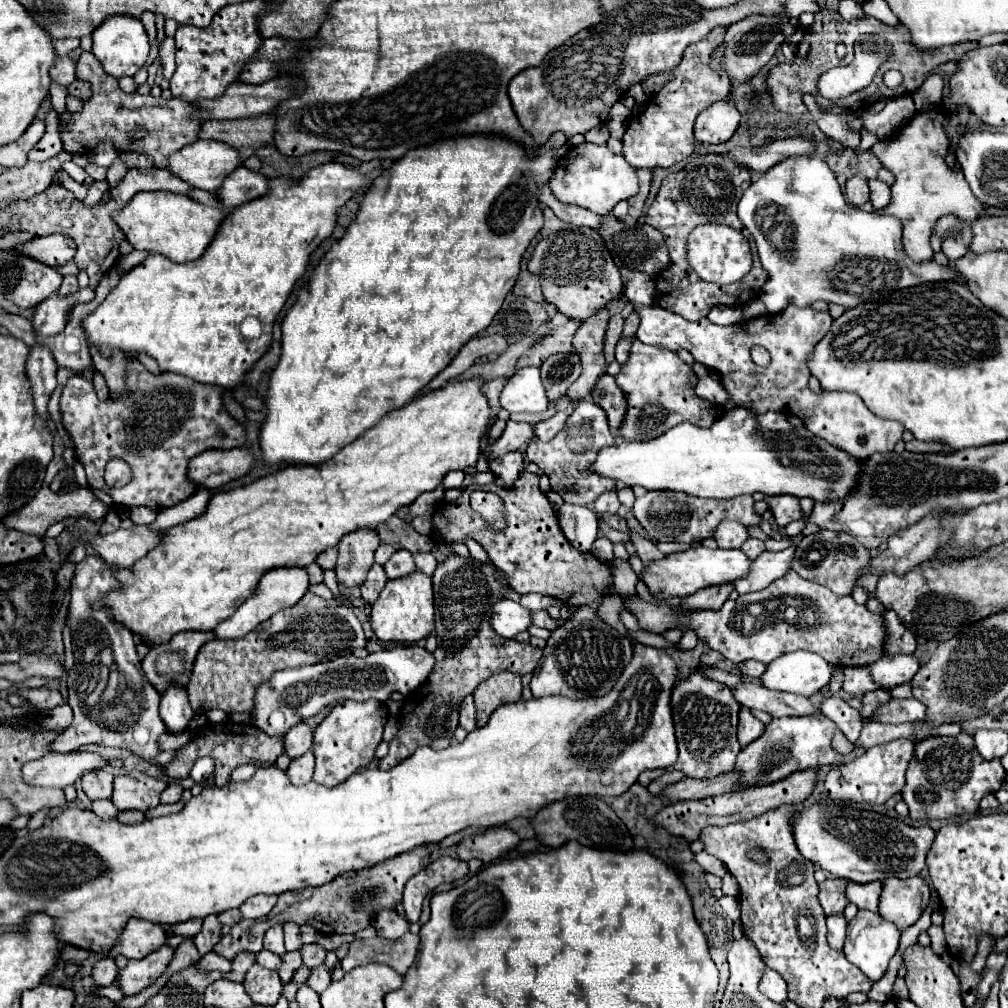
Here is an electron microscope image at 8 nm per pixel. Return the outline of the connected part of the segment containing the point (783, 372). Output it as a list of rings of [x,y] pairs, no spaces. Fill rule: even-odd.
[[[660,306],[636,308],[636,312],[640,314],[638,340],[670,350],[686,348],[696,362],[702,362],[706,368],[720,372],[720,382],[732,396],[732,402],[728,402],[726,408],[744,406],[756,412],[776,410],[794,414],[798,418],[804,418],[804,426],[812,434],[848,452],[854,458],[868,458],[874,452],[892,450],[894,444],[902,438],[904,426],[900,422],[874,416],[868,408],[864,408],[864,402],[856,394],[820,392],[818,396],[808,388],[808,358],[832,324],[828,312],[788,306],[784,312],[772,314],[772,320],[770,316],[760,316],[736,326],[716,326],[708,318],[690,322],[682,316],[676,316],[674,312],[666,312]],[[756,344],[762,344],[772,354],[768,368],[760,368],[752,362],[750,348]]]

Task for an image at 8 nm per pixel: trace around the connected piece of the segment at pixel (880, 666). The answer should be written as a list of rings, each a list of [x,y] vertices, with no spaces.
[[[894,654],[894,656],[882,656],[878,662],[868,664],[868,668],[870,668],[872,680],[878,686],[890,690],[894,686],[910,682],[912,676],[918,672],[920,664],[914,656]]]

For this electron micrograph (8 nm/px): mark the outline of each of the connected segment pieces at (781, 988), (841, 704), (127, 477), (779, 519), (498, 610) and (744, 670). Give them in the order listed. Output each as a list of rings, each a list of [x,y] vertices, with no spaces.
[[[770,968],[764,970],[764,976],[760,980],[760,992],[774,1002],[784,1002],[788,998],[788,986],[784,978]]]
[[[830,696],[822,702],[820,712],[824,716],[828,716],[832,722],[838,724],[838,728],[846,734],[846,738],[854,744],[858,740],[858,734],[864,726],[864,718],[860,716],[858,710],[854,710],[852,706],[848,706],[842,698],[838,696]]]
[[[114,458],[108,462],[106,466],[106,484],[112,486],[112,488],[120,488],[124,484],[128,484],[132,480],[132,468],[120,460],[120,458]]]
[[[778,494],[778,496],[766,496],[766,502],[770,510],[774,512],[776,524],[784,528],[786,524],[804,518],[804,512],[800,508],[800,500],[790,496],[790,494]]]
[[[500,600],[492,608],[490,624],[496,634],[504,638],[514,638],[516,634],[526,632],[532,626],[532,610],[512,600]]]
[[[748,660],[740,664],[740,674],[742,676],[752,676],[752,678],[760,678],[766,672],[766,666],[756,662],[756,660]]]

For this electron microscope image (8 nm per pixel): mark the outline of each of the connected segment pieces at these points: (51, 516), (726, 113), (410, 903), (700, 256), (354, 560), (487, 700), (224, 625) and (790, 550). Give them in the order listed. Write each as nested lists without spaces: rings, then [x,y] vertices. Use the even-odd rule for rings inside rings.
[[[54,435],[54,457],[46,468],[43,486],[38,490],[38,496],[34,496],[34,498],[30,500],[30,504],[26,504],[20,512],[14,512],[14,514],[10,514],[10,516],[4,518],[4,524],[6,524],[8,528],[16,528],[16,530],[20,530],[20,532],[34,534],[34,536],[44,536],[44,532],[48,530],[48,526],[52,526],[52,524],[56,524],[56,522],[62,522],[62,520],[66,520],[66,518],[90,518],[90,520],[100,520],[100,518],[106,516],[108,506],[106,506],[104,502],[100,502],[100,500],[96,498],[94,490],[88,488],[88,486],[86,486],[86,488],[78,488],[78,490],[68,492],[68,494],[66,494],[66,492],[52,492],[52,490],[50,490],[53,477],[64,468],[62,460],[64,448],[65,446],[59,435]]]
[[[722,100],[700,112],[694,124],[694,138],[704,144],[726,142],[736,132],[738,122],[740,112],[734,108],[734,104]]]
[[[442,856],[434,860],[428,868],[420,870],[416,876],[412,876],[404,888],[404,910],[408,916],[408,922],[418,922],[422,904],[426,896],[440,884],[450,884],[468,874],[468,864],[458,858]]]
[[[704,224],[704,226],[698,226],[692,234],[690,234],[690,240],[688,240],[688,262],[690,266],[698,272],[698,276],[702,280],[717,284],[730,284],[744,278],[748,272],[750,272],[750,266],[752,266],[752,252],[750,252],[750,244],[748,240],[732,230],[730,226],[722,226],[722,224]],[[732,240],[740,240],[740,248],[738,248],[738,254],[734,254],[734,248],[732,248]]]
[[[358,530],[346,534],[338,544],[338,582],[346,588],[358,588],[364,584],[370,566],[374,564],[374,552],[380,540],[376,530]]]
[[[500,672],[482,682],[474,692],[474,702],[478,710],[478,726],[484,726],[500,704],[518,702],[522,694],[522,678],[514,672]]]
[[[274,568],[272,572],[266,572],[256,588],[256,594],[252,598],[248,598],[232,618],[228,618],[216,626],[216,630],[214,630],[216,640],[244,638],[248,632],[252,632],[258,624],[268,620],[272,614],[280,612],[282,608],[288,608],[290,604],[296,604],[306,594],[308,586],[310,584],[308,584],[308,576],[306,576],[304,568]]]
[[[788,546],[786,550],[780,550],[780,552],[768,552],[766,550],[760,558],[754,560],[752,574],[748,578],[742,578],[742,580],[738,580],[734,584],[736,592],[738,594],[756,592],[756,590],[766,588],[774,580],[782,578],[792,568],[794,552],[796,552],[796,546]]]

